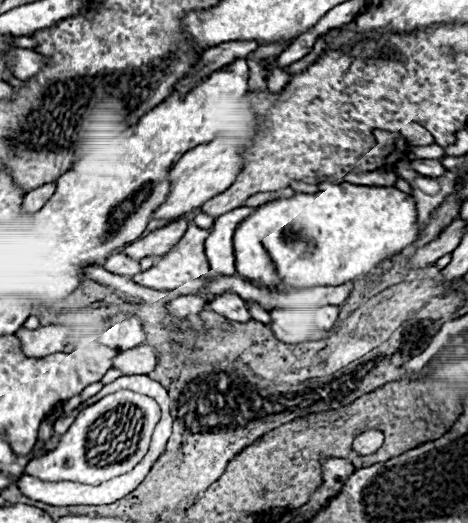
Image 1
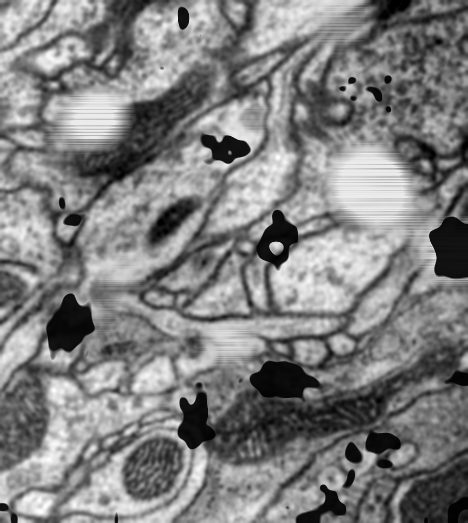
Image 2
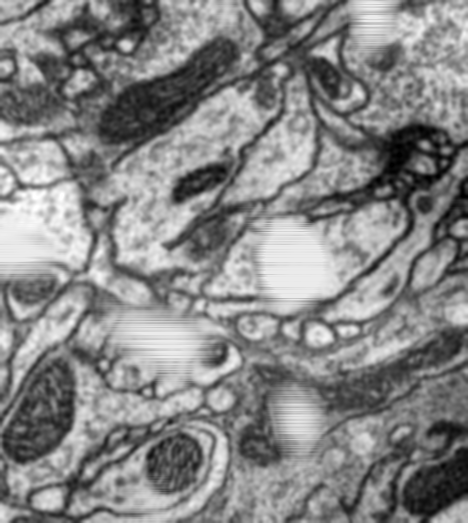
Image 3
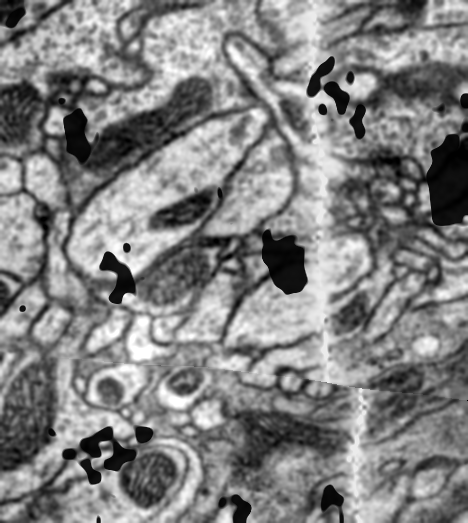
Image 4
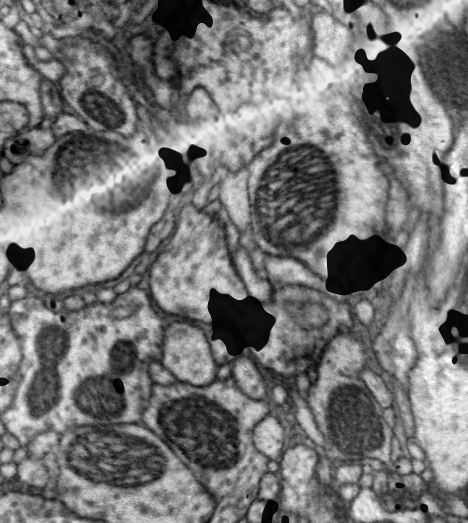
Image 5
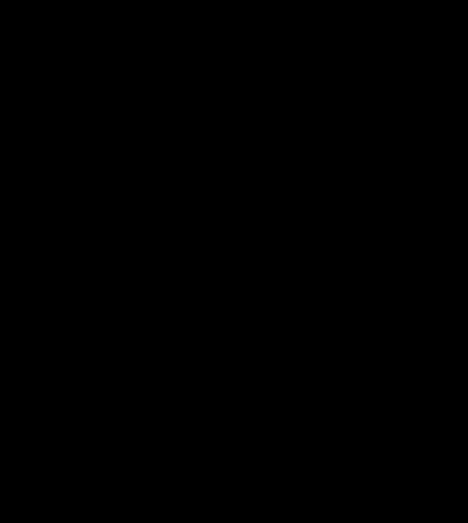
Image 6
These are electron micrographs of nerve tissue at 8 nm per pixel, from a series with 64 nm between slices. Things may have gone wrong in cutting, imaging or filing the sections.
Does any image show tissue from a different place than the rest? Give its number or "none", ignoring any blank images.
5

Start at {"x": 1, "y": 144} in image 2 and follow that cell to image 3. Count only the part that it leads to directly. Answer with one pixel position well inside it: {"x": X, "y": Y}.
{"x": 36, "y": 163}

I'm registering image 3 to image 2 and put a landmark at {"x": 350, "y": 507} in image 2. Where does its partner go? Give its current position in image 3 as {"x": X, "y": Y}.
{"x": 351, "y": 489}

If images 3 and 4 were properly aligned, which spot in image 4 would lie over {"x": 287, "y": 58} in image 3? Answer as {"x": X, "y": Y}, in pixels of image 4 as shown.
{"x": 261, "y": 100}

